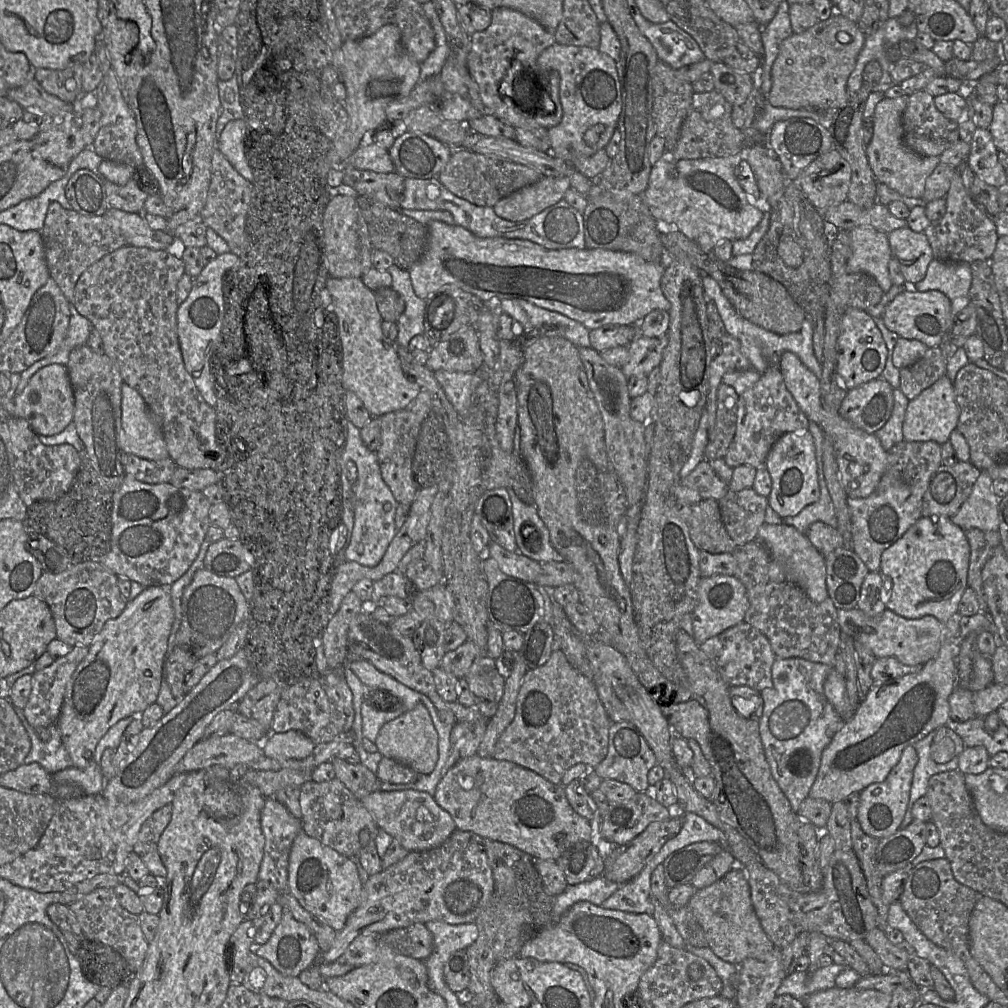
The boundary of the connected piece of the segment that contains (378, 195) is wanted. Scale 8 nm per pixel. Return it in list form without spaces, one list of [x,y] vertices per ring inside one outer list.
[[[353,166],[344,167],[343,183],[358,194],[367,195],[393,209],[401,209],[404,182],[405,178],[396,172],[378,173]]]

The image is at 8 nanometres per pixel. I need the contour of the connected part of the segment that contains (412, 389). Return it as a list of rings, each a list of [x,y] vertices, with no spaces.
[[[329,277],[327,290],[339,324],[345,389],[359,397],[373,418],[409,406],[422,389],[405,375],[396,342],[391,342],[383,333],[383,318],[377,307],[375,292],[361,278],[354,277]]]

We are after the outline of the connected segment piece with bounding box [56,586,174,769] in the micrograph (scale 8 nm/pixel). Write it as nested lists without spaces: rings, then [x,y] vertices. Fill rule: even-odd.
[[[170,586],[145,587],[135,599],[127,601],[121,615],[108,620],[95,636],[87,655],[68,681],[56,724],[73,767],[79,769],[88,767],[94,761],[93,756],[98,742],[113,725],[129,716],[140,715],[141,717],[142,712],[149,705],[157,702],[168,639],[174,622],[174,610],[169,590]]]

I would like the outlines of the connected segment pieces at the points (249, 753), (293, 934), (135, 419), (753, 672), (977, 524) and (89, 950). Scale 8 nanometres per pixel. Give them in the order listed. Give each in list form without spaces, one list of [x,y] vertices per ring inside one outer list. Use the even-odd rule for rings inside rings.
[[[235,734],[203,738],[180,760],[176,773],[198,771],[211,766],[244,767],[265,757],[261,743],[255,743]]]
[[[282,908],[280,922],[263,945],[252,945],[252,951],[266,959],[286,976],[299,974],[320,958],[320,948],[308,927],[298,922],[287,908]]]
[[[126,383],[122,384],[121,393],[121,447],[123,452],[153,461],[169,458],[161,426],[149,412],[143,397]]]
[[[742,621],[699,645],[730,686],[749,686],[759,692],[773,685],[771,668],[776,659],[769,640],[759,630]]]
[[[981,470],[971,494],[958,512],[949,517],[963,530],[977,528],[982,531],[997,531],[999,526],[999,498],[992,489],[993,480],[986,470]]]
[[[84,934],[77,941],[77,960],[88,981],[111,990],[129,986],[136,973],[116,950]]]

